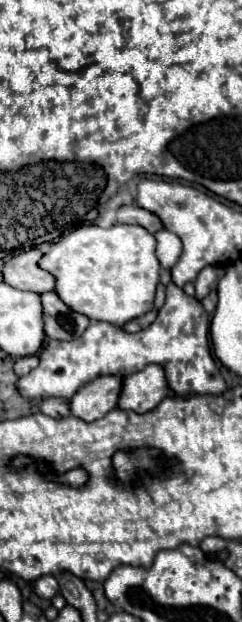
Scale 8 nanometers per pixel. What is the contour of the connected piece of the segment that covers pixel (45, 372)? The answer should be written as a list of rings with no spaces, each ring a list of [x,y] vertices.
[[[168,283],[166,303],[158,311],[156,321],[138,333],[126,333],[116,325],[104,321],[90,321],[80,339],[48,341],[40,351],[40,365],[24,377],[18,377],[16,389],[26,399],[60,397],[70,401],[72,395],[100,375],[128,377],[142,371],[146,365],[156,363],[166,373],[170,391],[178,397],[188,395],[218,395],[226,391],[226,383],[210,355],[208,347],[210,317],[202,303],[188,297],[178,285]]]

